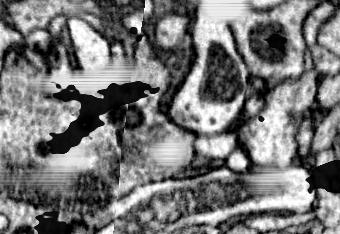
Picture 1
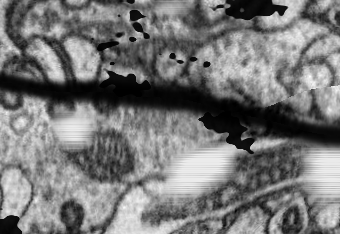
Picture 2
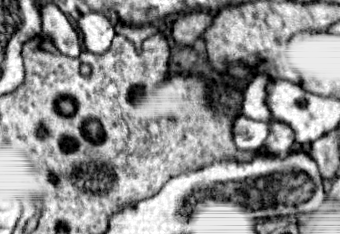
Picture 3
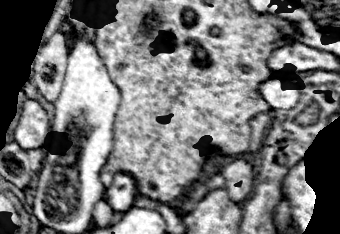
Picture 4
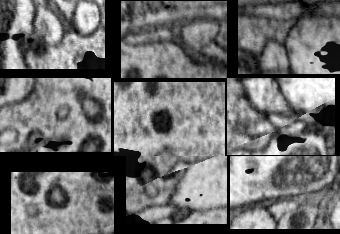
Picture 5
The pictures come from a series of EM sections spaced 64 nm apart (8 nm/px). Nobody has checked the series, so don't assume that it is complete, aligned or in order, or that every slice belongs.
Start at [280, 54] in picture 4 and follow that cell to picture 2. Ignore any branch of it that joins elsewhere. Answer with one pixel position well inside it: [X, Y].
[39, 52]

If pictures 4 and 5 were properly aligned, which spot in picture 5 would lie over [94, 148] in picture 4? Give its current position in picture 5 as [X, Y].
[244, 163]

